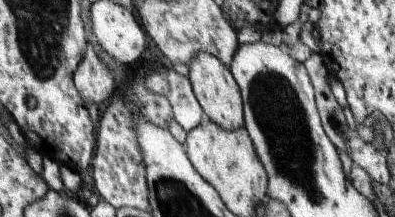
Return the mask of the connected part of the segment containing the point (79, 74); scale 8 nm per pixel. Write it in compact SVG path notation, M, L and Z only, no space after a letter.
M88 43L85 57L82 58L73 75L77 89L85 97L86 103L102 105L116 92L117 79L110 71L108 63L102 63L94 51L94 45Z

